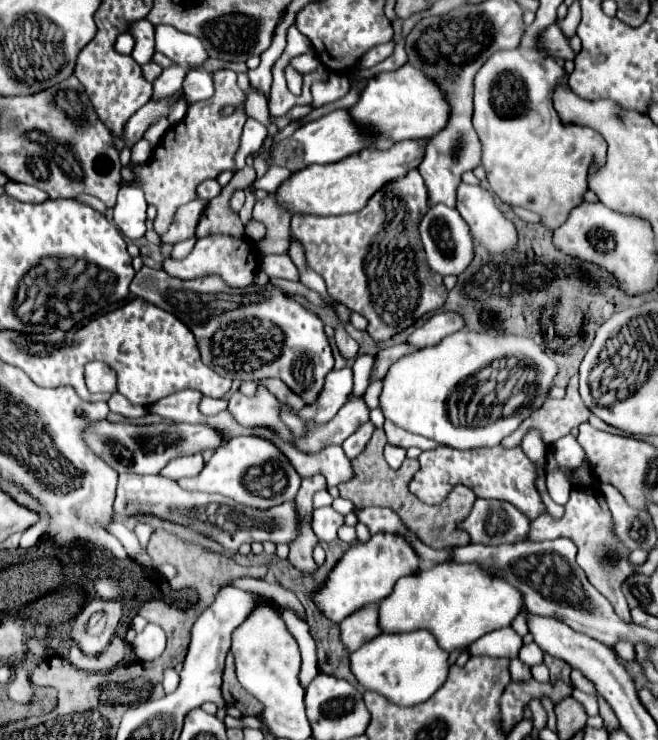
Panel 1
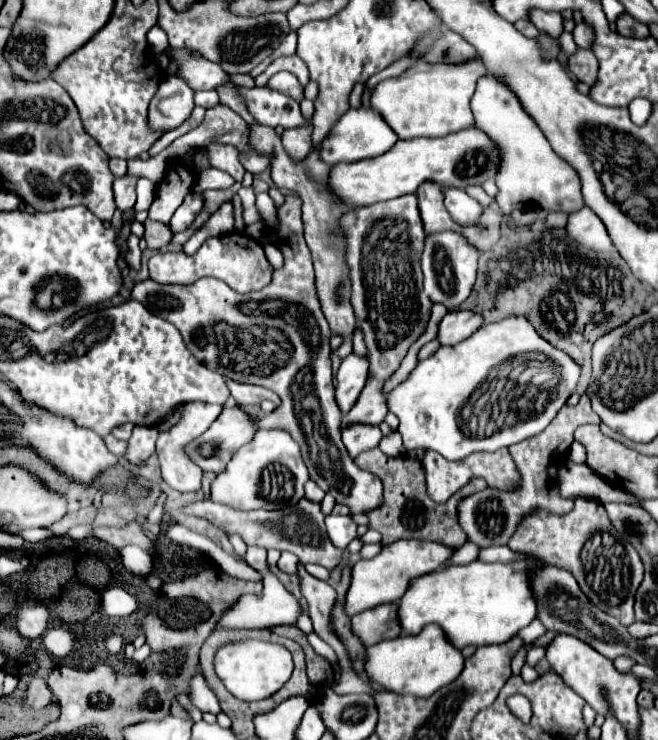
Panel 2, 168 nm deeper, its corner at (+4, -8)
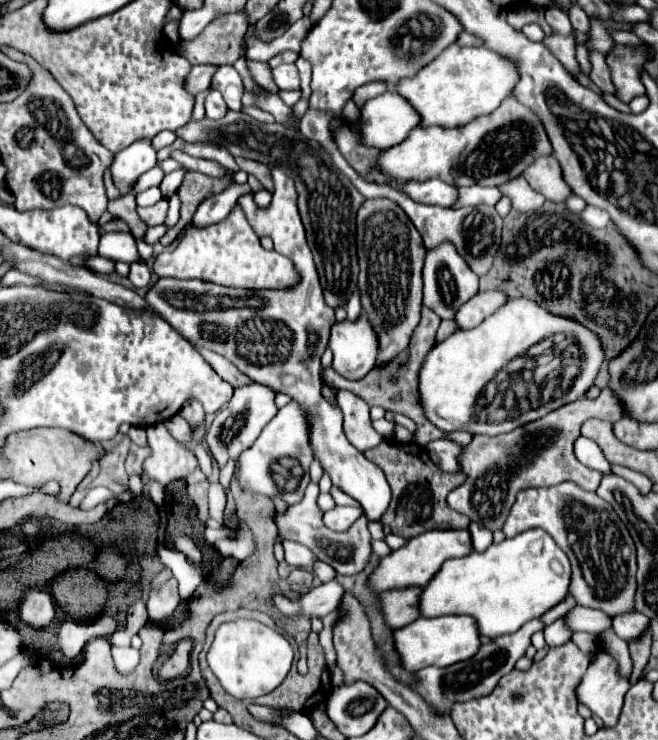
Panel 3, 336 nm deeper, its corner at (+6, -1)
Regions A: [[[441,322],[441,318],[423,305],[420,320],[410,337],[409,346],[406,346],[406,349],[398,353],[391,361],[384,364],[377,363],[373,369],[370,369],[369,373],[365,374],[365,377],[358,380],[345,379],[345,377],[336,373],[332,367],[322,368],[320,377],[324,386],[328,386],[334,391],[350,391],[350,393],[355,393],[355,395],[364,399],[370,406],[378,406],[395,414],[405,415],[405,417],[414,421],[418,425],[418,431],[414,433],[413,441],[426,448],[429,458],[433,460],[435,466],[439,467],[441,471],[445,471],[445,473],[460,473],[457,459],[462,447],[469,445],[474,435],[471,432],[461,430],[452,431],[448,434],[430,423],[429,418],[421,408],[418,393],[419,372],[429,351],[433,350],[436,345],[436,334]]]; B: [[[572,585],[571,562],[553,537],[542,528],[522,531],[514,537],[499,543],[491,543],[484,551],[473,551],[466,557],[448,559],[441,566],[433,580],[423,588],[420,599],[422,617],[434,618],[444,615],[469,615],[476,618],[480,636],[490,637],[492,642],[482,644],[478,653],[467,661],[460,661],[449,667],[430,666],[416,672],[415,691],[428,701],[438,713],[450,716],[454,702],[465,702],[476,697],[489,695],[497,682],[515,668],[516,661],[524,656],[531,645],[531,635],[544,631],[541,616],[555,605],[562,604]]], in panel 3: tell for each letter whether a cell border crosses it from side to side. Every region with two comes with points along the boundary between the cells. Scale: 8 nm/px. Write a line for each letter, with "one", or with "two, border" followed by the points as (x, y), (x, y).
A: two, border (425, 447), (431, 440), (438, 438), (452, 440), (461, 447)
B: two, border (539, 618), (528, 620), (516, 630), (500, 634), (492, 640)

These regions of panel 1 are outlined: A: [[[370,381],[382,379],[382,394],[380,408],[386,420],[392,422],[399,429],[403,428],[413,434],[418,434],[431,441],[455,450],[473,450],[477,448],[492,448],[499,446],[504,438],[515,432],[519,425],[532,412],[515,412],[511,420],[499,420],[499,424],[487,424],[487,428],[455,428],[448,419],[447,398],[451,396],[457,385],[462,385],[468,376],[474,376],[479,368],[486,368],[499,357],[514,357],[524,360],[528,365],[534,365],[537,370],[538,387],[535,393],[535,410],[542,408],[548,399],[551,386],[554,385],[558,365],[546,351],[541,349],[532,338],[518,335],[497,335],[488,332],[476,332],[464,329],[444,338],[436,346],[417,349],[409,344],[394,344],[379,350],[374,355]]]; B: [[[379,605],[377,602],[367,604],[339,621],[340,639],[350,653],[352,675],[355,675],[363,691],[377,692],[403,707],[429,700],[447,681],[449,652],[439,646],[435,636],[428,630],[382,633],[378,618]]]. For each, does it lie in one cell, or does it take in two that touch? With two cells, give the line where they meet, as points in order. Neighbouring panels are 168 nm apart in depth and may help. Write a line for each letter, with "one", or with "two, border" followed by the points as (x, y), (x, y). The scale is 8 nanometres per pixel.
A: two, border (417, 349), (402, 355), (385, 372), (383, 379)
B: two, border (382, 633), (365, 642), (349, 652)

